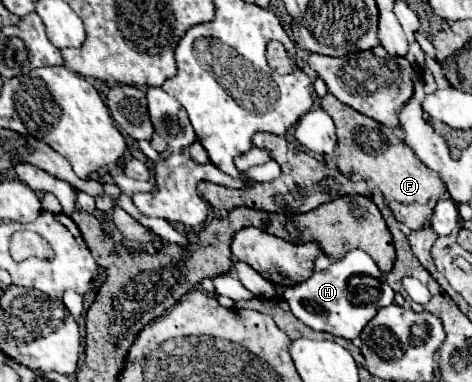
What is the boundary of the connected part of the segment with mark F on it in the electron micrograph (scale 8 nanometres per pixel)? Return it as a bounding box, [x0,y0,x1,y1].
[319,93,445,229]

